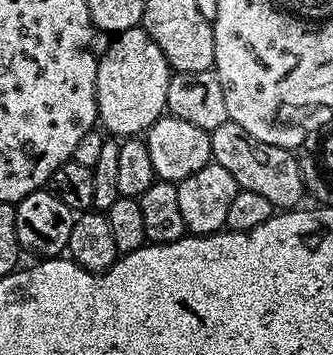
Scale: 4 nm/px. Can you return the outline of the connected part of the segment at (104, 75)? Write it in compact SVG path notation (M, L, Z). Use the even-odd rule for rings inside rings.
M142 26L130 28L118 33L112 39L109 50L105 51L104 56L98 61L97 110L98 123L102 131L115 138L135 138L146 133L147 129L152 128L159 121L160 116L167 112L167 95L173 73L165 54L161 54L161 46L157 46L153 38L149 38L149 34Z

